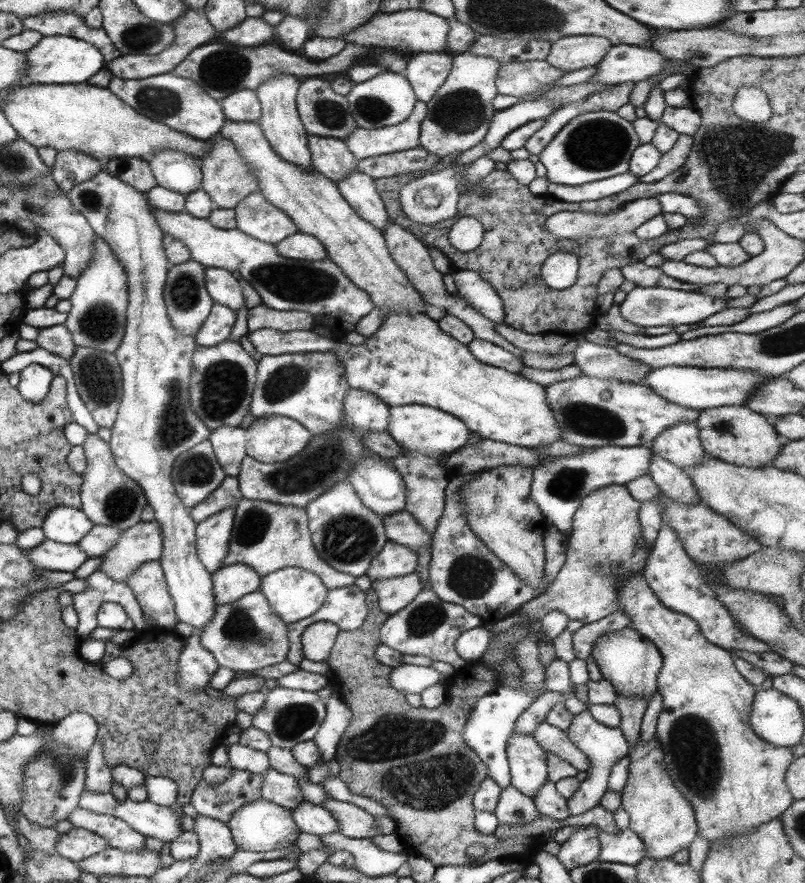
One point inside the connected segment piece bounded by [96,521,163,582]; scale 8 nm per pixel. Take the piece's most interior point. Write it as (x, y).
(140, 543)

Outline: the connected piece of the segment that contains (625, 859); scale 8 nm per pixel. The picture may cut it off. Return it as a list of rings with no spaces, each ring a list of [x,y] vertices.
[[[628,826],[617,833],[599,829],[597,840],[601,849],[596,861],[634,867],[645,857],[643,842]]]

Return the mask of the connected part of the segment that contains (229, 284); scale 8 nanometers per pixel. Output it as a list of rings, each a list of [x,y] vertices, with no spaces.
[[[205,267],[204,281],[207,294],[215,304],[222,304],[234,311],[244,306],[241,287],[231,272],[217,267]]]

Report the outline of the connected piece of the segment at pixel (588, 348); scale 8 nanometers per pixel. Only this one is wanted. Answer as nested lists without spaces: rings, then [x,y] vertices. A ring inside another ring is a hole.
[[[584,334],[575,335],[577,343],[573,350],[573,365],[589,377],[597,377],[604,382],[627,382],[639,384],[648,367],[623,354],[615,347],[597,345],[584,339]]]

